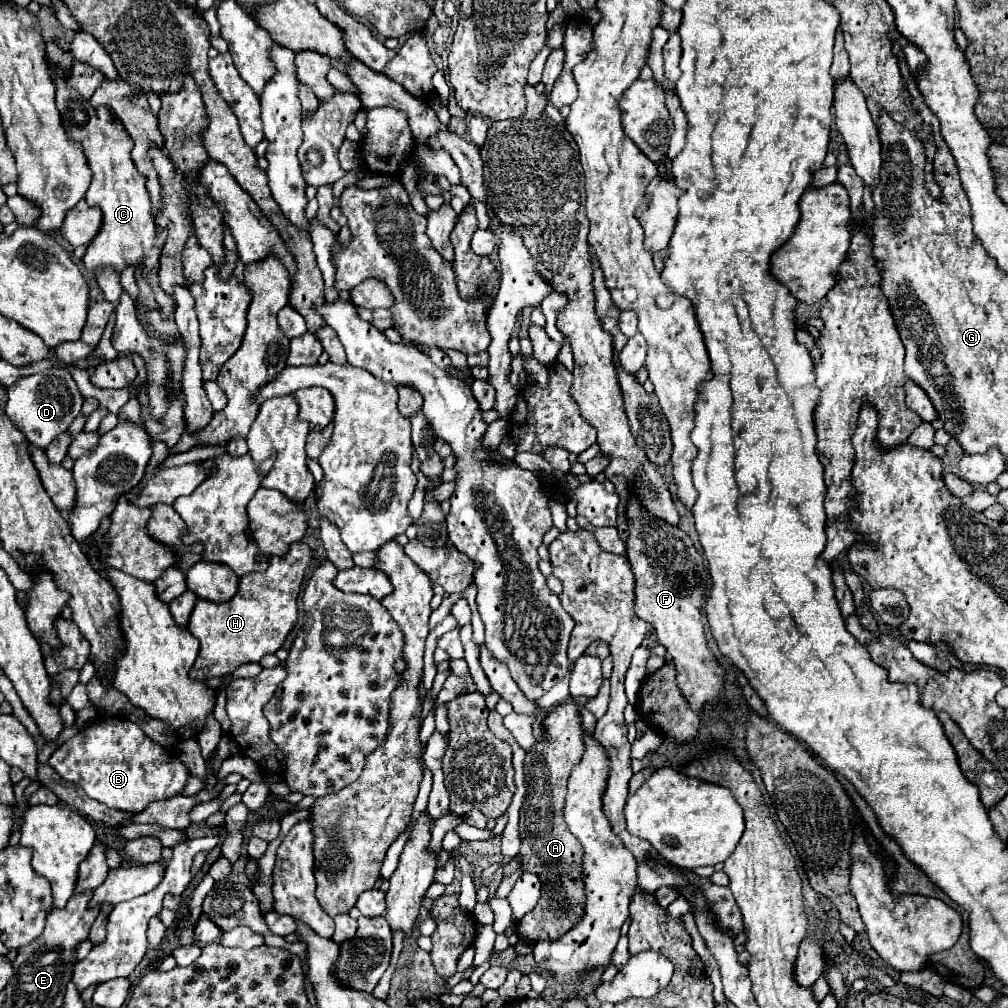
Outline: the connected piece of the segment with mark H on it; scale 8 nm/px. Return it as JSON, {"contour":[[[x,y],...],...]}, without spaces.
{"contour":[[[293,542],[293,546],[289,546],[285,556],[269,556],[269,568],[265,572],[251,572],[245,574],[243,578],[239,578],[239,590],[237,594],[227,600],[227,602],[209,602],[209,600],[197,600],[191,616],[189,616],[189,632],[199,640],[201,648],[199,648],[199,656],[189,672],[189,676],[193,680],[207,680],[207,678],[223,678],[225,674],[233,672],[237,666],[245,664],[245,662],[259,662],[265,654],[275,654],[287,634],[291,632],[291,628],[297,622],[297,598],[299,598],[299,586],[303,582],[303,574],[311,562],[311,552],[305,544],[301,542]]]}

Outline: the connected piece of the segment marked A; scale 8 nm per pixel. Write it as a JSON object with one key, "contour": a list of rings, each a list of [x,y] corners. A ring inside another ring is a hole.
{"contour":[[[559,704],[545,718],[545,742],[535,744],[525,758],[525,784],[527,794],[521,806],[519,832],[521,832],[521,852],[519,858],[513,858],[503,866],[505,876],[515,870],[533,872],[541,878],[545,890],[533,908],[515,924],[515,934],[535,944],[539,940],[557,940],[561,934],[569,932],[571,926],[581,922],[585,914],[585,884],[581,878],[583,850],[577,838],[569,832],[563,820],[565,806],[565,786],[571,774],[571,768],[581,762],[585,744],[581,718],[575,704]]]}

